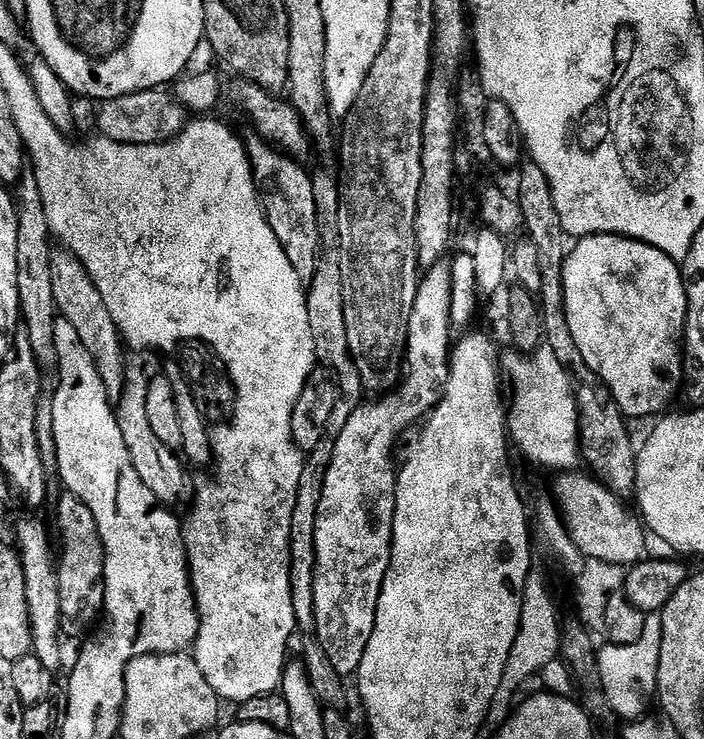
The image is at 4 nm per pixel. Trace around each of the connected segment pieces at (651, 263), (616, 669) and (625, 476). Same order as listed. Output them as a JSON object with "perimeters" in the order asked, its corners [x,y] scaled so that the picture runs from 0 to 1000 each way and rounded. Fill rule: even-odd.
{"perimeters":[[[[825,319],[817,326],[814,336],[805,337],[801,349],[801,388],[810,392],[810,437],[813,441],[813,463],[817,480],[830,486],[830,493],[864,524],[869,535],[868,545],[888,564],[896,563],[926,563],[942,559],[949,547],[949,540],[960,530],[966,520],[966,507],[973,507],[974,498],[966,494],[969,488],[969,461],[972,459],[972,437],[977,433],[977,405],[972,391],[972,371],[967,359],[953,352],[940,338],[935,338],[922,330],[913,330],[905,325],[896,325],[888,319]]],[[[926,831],[915,840],[912,858],[899,871],[859,870],[849,882],[849,926],[854,926],[855,940],[862,947],[868,962],[881,968],[886,977],[911,973],[922,962],[920,951],[928,951],[933,940],[932,919],[935,917],[935,890],[938,889],[938,869],[940,866],[940,842],[936,832]]],[[[818,525],[815,530],[818,545],[821,548],[821,570],[824,572],[824,616],[828,627],[837,628],[839,643],[851,650],[858,659],[865,660],[868,666],[874,666],[876,673],[886,674],[902,662],[903,658],[903,613],[905,608],[898,606],[898,595],[892,591],[892,579],[888,564],[882,562],[874,551],[865,549],[862,545],[852,547],[852,541],[847,537],[847,530],[841,525]]]]}

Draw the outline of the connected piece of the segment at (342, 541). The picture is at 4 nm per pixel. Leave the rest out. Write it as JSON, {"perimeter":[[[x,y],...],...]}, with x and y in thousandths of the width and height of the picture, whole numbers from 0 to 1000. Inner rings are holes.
{"perimeter":[[[624,355],[607,364],[591,386],[580,437],[580,464],[574,474],[572,509],[565,524],[530,540],[534,541],[530,547],[501,551],[494,559],[491,576],[474,590],[446,723],[446,851],[447,865],[469,890],[479,912],[504,911],[510,905],[531,853],[534,816],[557,754],[565,643],[564,635],[557,635],[557,605],[568,583],[591,567],[595,570],[622,540],[639,482],[636,444],[641,419],[642,364],[635,356]],[[527,612],[528,622],[523,618]]]}

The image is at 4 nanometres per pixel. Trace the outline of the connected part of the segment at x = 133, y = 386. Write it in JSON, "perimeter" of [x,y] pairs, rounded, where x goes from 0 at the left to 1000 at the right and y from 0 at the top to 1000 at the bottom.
{"perimeter":[[[183,491],[176,499],[176,526],[162,552],[168,582],[173,582],[173,598],[179,598],[179,609],[185,609],[185,625],[190,625],[196,647],[213,658],[219,674],[229,683],[250,685],[244,682],[253,681],[267,666],[267,644],[261,640],[263,629],[257,618],[246,608],[224,598],[219,589],[213,576],[213,559],[207,556],[207,528],[213,528],[212,505],[205,505],[202,494]]]}

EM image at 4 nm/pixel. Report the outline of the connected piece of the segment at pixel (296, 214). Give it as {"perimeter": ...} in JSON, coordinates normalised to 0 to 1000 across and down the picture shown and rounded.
{"perimeter":[[[368,187],[351,191],[349,199],[352,214],[358,219],[358,242],[364,245],[375,294],[381,298],[384,311],[389,314],[389,322],[395,322],[406,349],[412,352],[412,360],[420,367],[420,378],[436,382],[449,369],[450,356],[457,346],[455,342],[457,306],[452,300],[443,238],[432,234],[426,229],[430,226],[413,211]]]}

